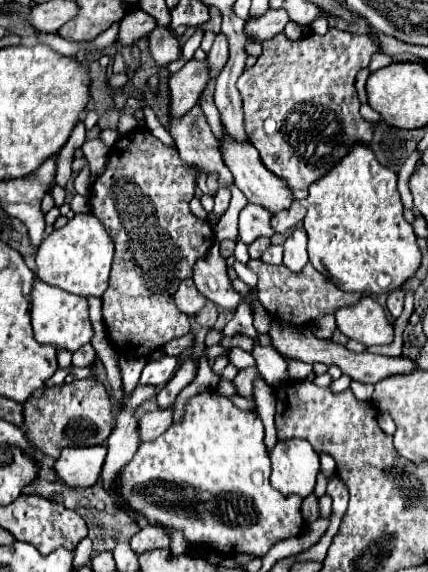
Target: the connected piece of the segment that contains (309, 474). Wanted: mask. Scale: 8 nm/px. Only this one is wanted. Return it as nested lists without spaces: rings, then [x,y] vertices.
[[[302,438],[278,440],[270,450],[272,460],[272,488],[282,494],[310,496],[316,486],[316,474],[320,470],[320,458],[316,450]]]

